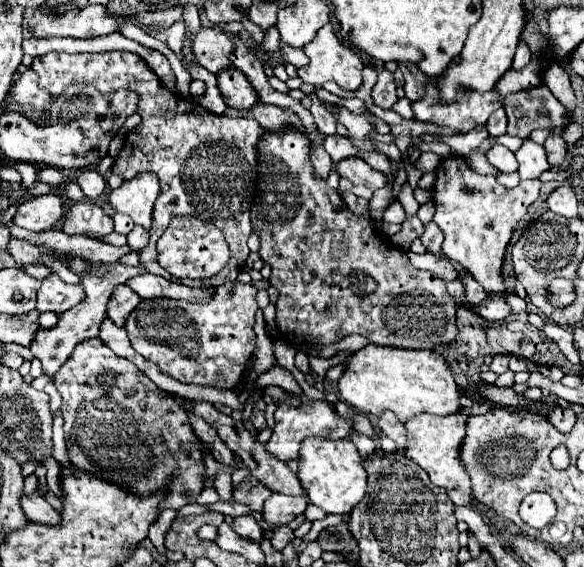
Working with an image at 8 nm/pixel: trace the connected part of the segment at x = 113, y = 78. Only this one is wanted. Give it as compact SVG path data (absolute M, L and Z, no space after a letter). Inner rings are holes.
M102 52L102 54L44 54L36 56L30 66L38 78L40 88L58 96L70 82L90 82L98 90L130 88L140 94L138 114L142 122L128 134L122 152L116 158L116 166L110 172L122 176L122 180L134 180L142 172L154 172L160 180L160 194L154 204L154 220L150 228L150 242L140 250L140 262L148 272L170 278L158 264L156 242L168 228L172 216L200 216L214 222L226 236L230 246L228 266L208 282L220 286L226 280L236 280L238 272L250 254L246 240L250 238L250 206L256 190L256 144L262 136L262 126L252 118L230 118L204 112L196 102L184 100L162 88L160 78L148 68L148 64L132 52ZM202 164L210 166L202 170Z

